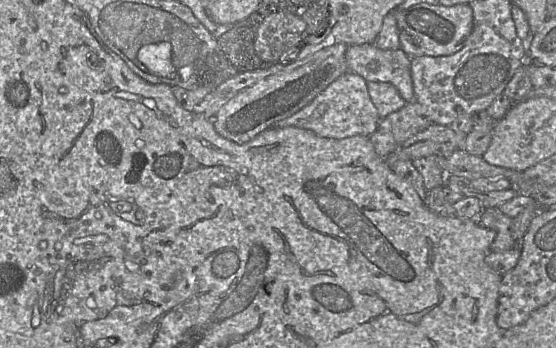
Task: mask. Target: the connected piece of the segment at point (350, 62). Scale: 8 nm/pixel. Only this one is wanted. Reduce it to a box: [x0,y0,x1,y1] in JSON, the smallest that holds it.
[346,43,414,103]

